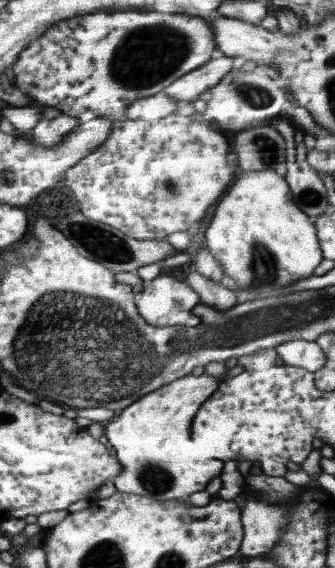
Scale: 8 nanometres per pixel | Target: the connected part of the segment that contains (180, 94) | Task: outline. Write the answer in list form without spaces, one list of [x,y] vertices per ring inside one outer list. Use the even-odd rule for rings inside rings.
[[[234,56],[210,58],[204,65],[182,75],[168,87],[165,87],[162,93],[176,102],[194,102],[200,97],[206,97],[208,91],[218,85],[232,68],[237,67],[239,62]]]

